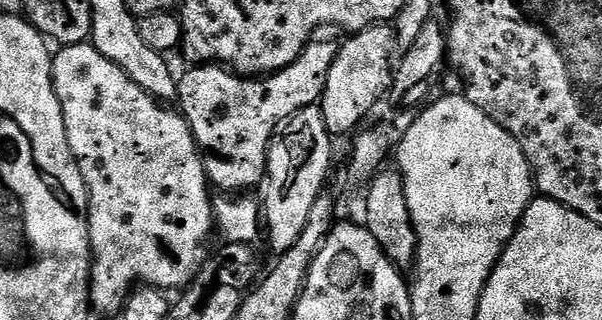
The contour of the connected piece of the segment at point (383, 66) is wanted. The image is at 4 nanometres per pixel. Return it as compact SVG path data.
M387 23L372 25L370 29L348 36L346 40L347 42L344 45L340 44L338 46L333 59L333 67L329 67L329 79L325 83L325 91L321 98L321 108L323 110L323 118L327 124L327 130L336 138L343 137L346 133L352 132L351 134L354 134L364 124L362 121L374 111L375 104L379 101L379 96L386 89L389 89L392 84L393 61L391 65L391 56L397 53L395 31Z

